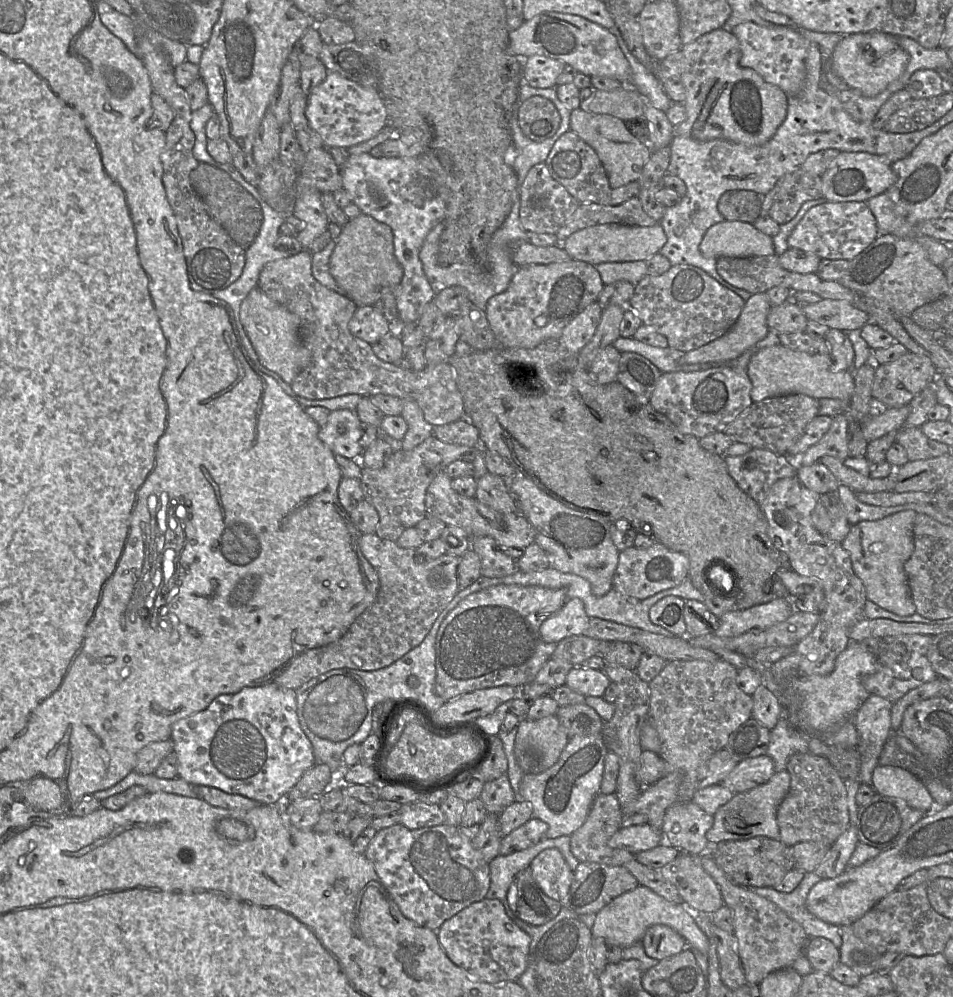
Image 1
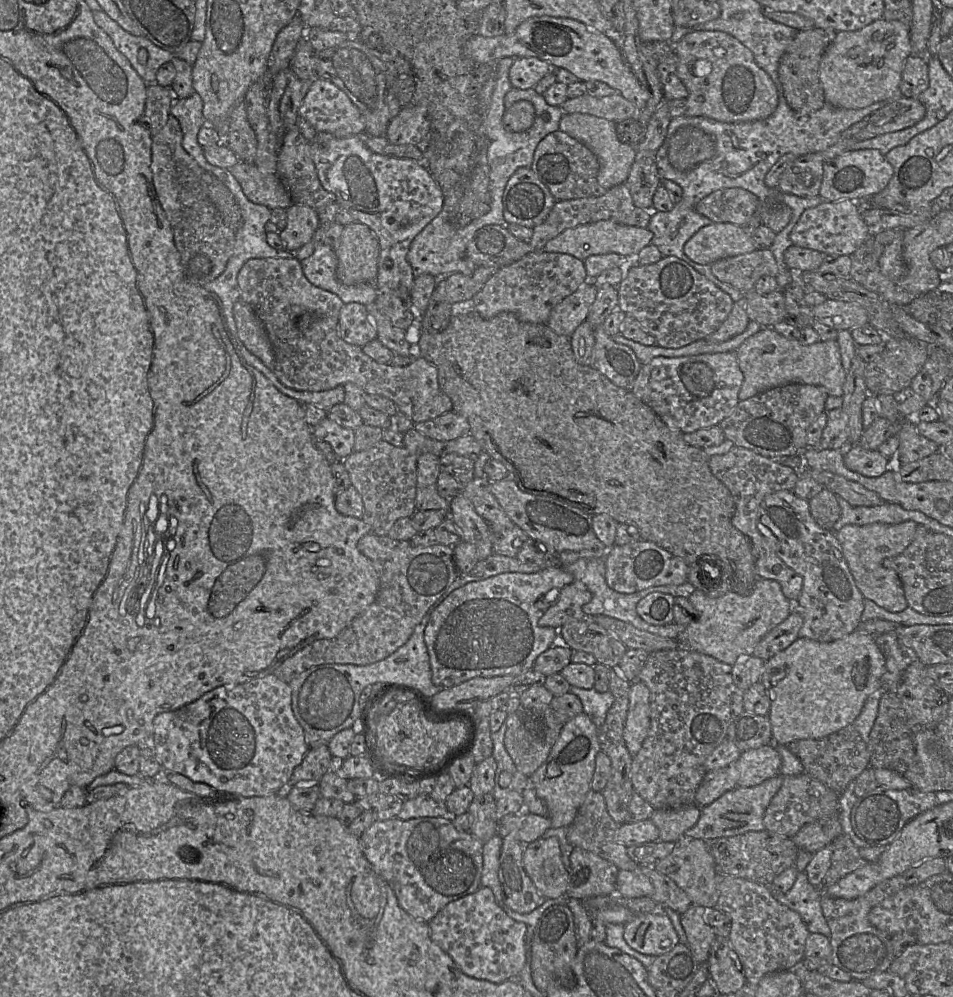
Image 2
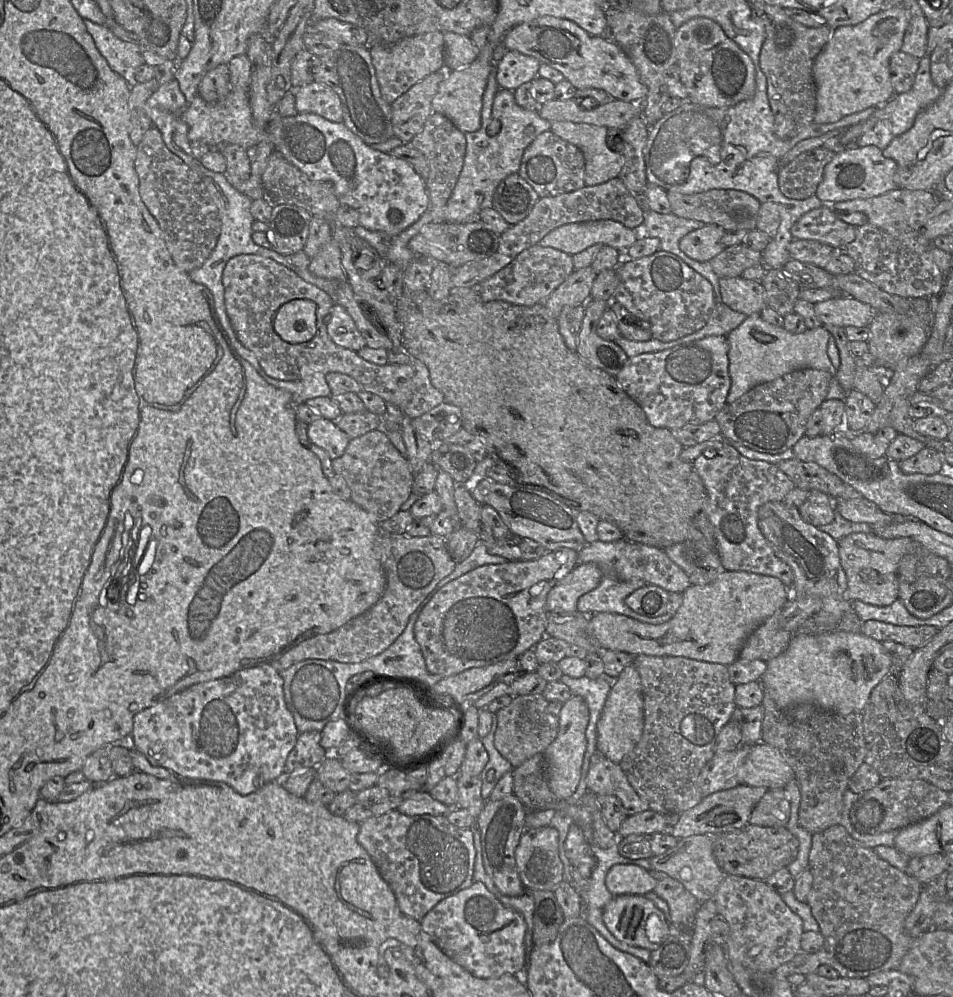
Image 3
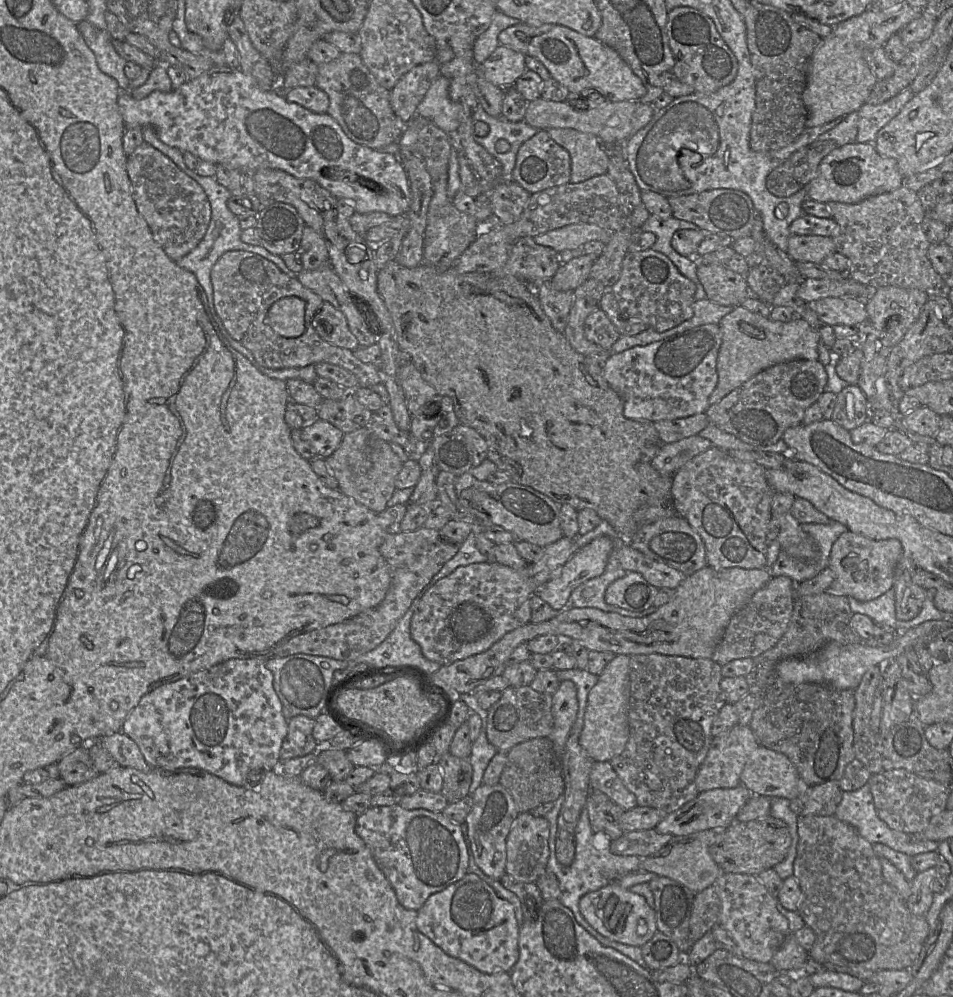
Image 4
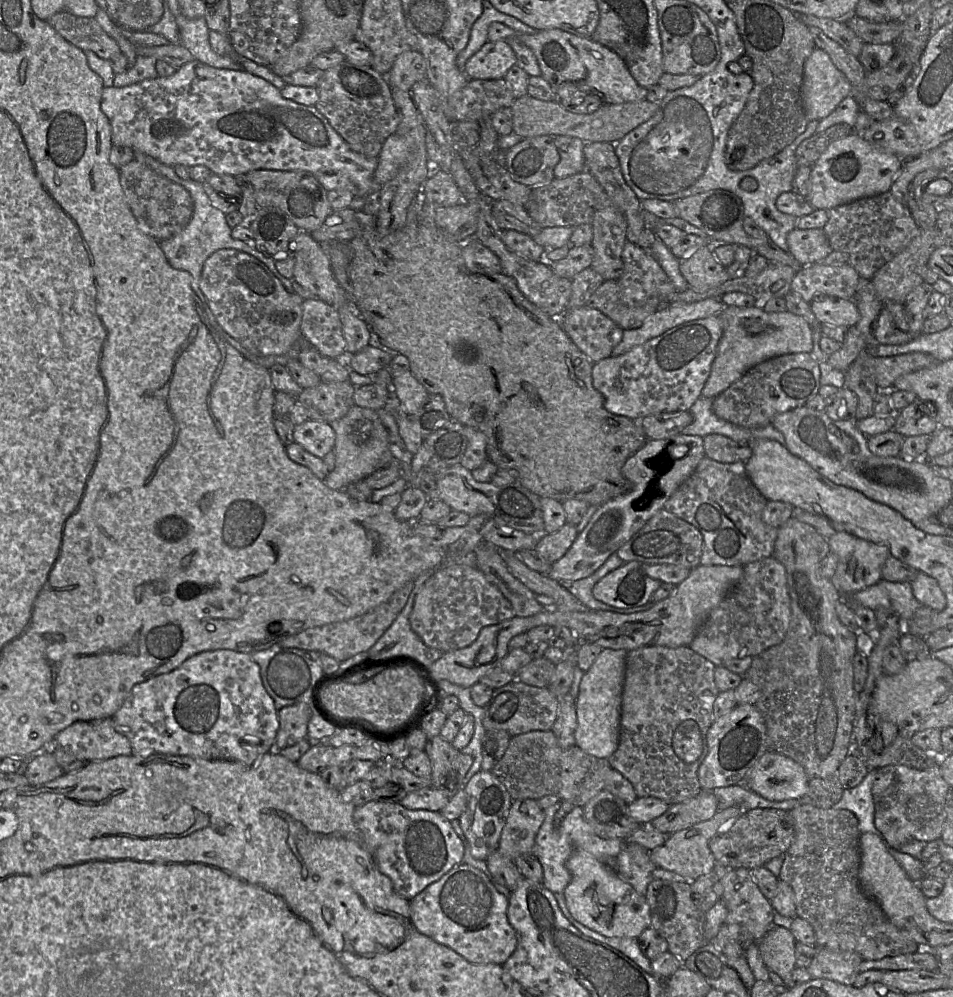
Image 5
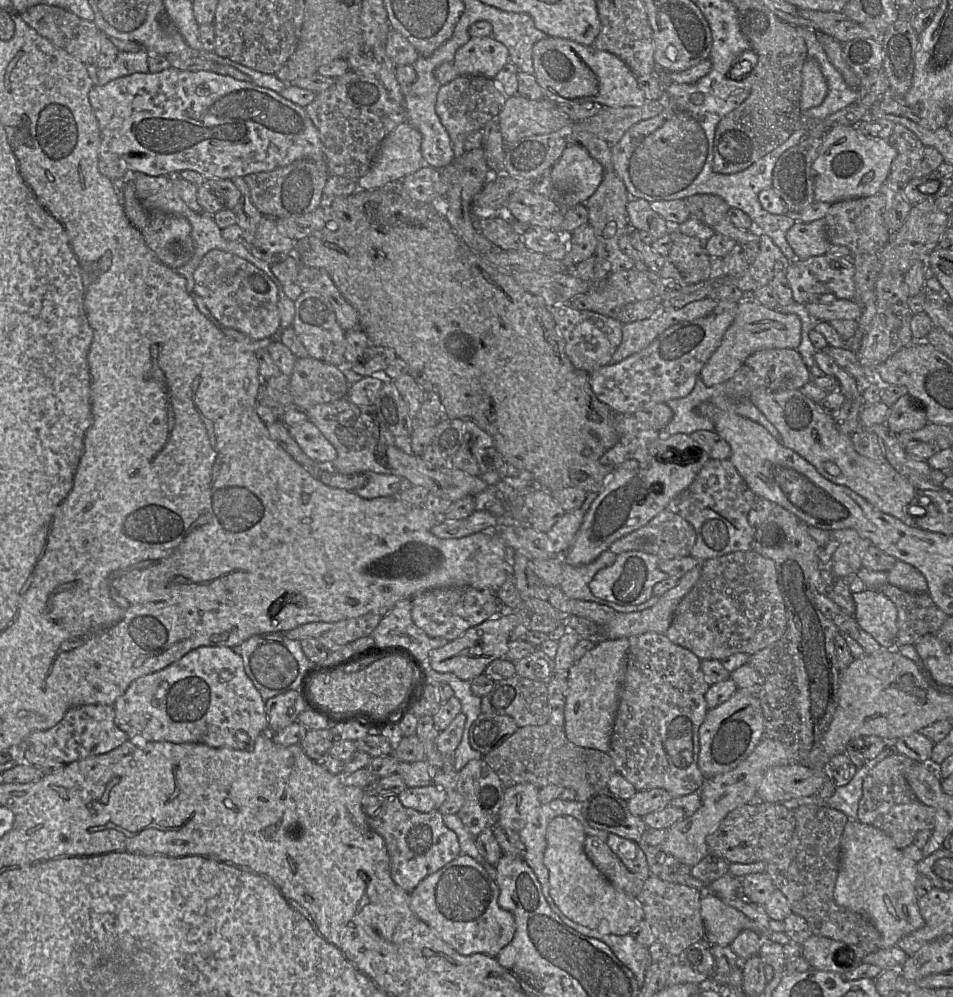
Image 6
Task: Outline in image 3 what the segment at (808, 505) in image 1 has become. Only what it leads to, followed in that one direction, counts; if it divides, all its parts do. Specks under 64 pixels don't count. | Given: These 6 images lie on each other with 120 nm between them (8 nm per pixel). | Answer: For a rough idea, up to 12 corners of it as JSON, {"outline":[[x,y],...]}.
{"outline":[[783,501],[758,526],[793,572],[792,598],[819,597],[817,632],[852,607],[839,543]]}

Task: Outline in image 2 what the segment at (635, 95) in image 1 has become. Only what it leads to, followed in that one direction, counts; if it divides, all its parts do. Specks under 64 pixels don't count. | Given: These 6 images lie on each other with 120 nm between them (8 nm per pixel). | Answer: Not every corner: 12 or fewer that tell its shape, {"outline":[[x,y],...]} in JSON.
{"outline":[[619,93],[584,94],[559,107],[616,124],[638,116],[637,107]]}

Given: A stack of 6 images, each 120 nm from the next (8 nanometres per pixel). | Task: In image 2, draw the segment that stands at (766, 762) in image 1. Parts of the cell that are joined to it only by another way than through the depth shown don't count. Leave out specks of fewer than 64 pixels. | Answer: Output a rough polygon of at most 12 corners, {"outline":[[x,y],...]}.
{"outline":[[771,744],[742,752],[737,786],[753,787],[779,774]]}

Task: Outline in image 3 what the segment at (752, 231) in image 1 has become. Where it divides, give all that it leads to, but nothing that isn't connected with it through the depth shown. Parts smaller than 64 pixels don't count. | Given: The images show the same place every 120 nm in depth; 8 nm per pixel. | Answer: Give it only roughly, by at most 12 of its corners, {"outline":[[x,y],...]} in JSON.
{"outline":[[705,225],[686,234],[679,248],[709,262],[725,248],[725,230]]}

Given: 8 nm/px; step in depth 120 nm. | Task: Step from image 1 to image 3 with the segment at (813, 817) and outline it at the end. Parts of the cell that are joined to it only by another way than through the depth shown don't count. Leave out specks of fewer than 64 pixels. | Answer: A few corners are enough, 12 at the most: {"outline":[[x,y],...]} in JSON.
{"outline":[[784,788],[768,789],[749,824],[786,827],[790,803]]}

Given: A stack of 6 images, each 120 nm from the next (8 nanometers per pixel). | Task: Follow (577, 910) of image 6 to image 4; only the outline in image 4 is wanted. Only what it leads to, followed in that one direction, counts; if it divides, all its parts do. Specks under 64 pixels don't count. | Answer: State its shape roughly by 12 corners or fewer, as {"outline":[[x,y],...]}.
{"outline":[[615,880],[582,896],[595,930],[641,947],[658,931],[645,898]]}

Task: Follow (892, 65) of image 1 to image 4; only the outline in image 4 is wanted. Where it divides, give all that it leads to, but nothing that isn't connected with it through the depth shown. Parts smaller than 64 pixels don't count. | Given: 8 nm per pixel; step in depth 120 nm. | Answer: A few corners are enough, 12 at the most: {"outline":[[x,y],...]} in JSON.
{"outline":[[923,8],[868,9],[834,26],[808,65],[807,128],[858,111],[883,47]]}

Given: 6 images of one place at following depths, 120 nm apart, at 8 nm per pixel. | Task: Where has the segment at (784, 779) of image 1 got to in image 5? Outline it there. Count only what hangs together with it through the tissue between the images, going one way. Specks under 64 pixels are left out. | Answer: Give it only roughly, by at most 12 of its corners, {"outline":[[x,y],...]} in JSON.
{"outline":[[702,790],[649,826],[673,834],[711,819],[718,802]]}

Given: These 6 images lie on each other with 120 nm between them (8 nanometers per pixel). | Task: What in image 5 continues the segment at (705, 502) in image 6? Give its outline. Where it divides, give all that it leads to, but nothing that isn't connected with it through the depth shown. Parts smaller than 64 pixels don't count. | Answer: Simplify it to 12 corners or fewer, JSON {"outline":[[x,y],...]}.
{"outline":[[705,456],[664,508],[701,565],[772,556],[778,528],[745,462]]}

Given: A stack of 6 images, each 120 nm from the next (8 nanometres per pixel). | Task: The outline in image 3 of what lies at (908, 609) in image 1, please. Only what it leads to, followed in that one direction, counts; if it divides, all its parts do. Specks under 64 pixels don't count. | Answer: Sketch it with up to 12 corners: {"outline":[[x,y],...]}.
{"outline":[[852,533],[839,543],[847,600],[889,606],[912,539]]}

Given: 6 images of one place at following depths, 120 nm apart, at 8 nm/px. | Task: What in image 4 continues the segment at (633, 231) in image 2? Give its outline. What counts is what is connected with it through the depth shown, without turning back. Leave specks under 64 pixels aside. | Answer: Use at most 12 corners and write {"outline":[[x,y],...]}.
{"outline":[[571,224],[533,238],[557,252],[589,241],[606,244],[612,232],[596,224]]}

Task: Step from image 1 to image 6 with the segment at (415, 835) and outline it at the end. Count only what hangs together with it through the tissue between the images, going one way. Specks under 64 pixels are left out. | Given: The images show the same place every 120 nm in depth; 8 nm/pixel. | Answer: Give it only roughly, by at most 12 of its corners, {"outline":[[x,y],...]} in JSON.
{"outline":[[365,795],[392,880],[407,893],[461,854],[439,811]]}

